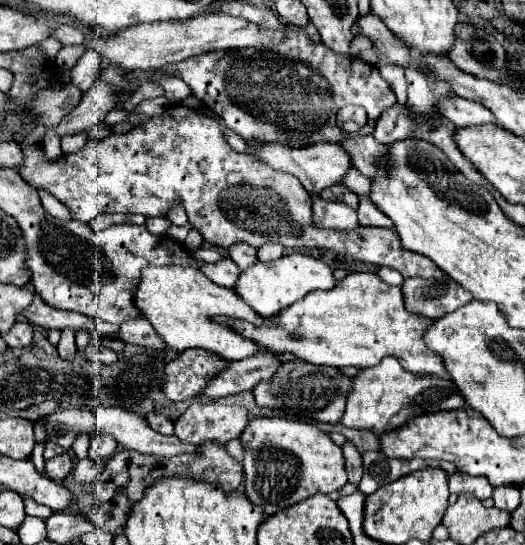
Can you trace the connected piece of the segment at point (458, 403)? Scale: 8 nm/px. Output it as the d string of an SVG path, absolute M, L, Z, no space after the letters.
M386 357L374 367L360 369L352 379L352 387L346 399L346 411L340 423L344 427L372 431L376 437L380 437L384 433L398 431L416 415L420 417L426 413L460 409L462 405L464 399L450 379L414 379L414 375L408 375L396 359Z

